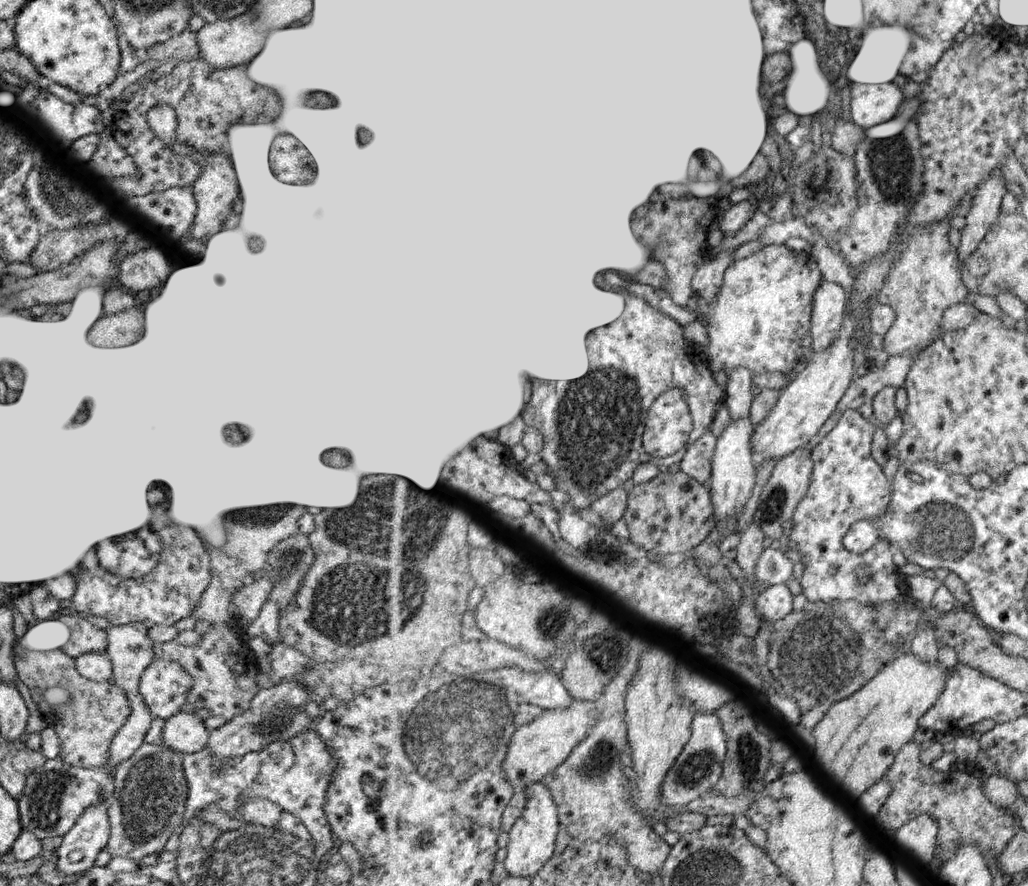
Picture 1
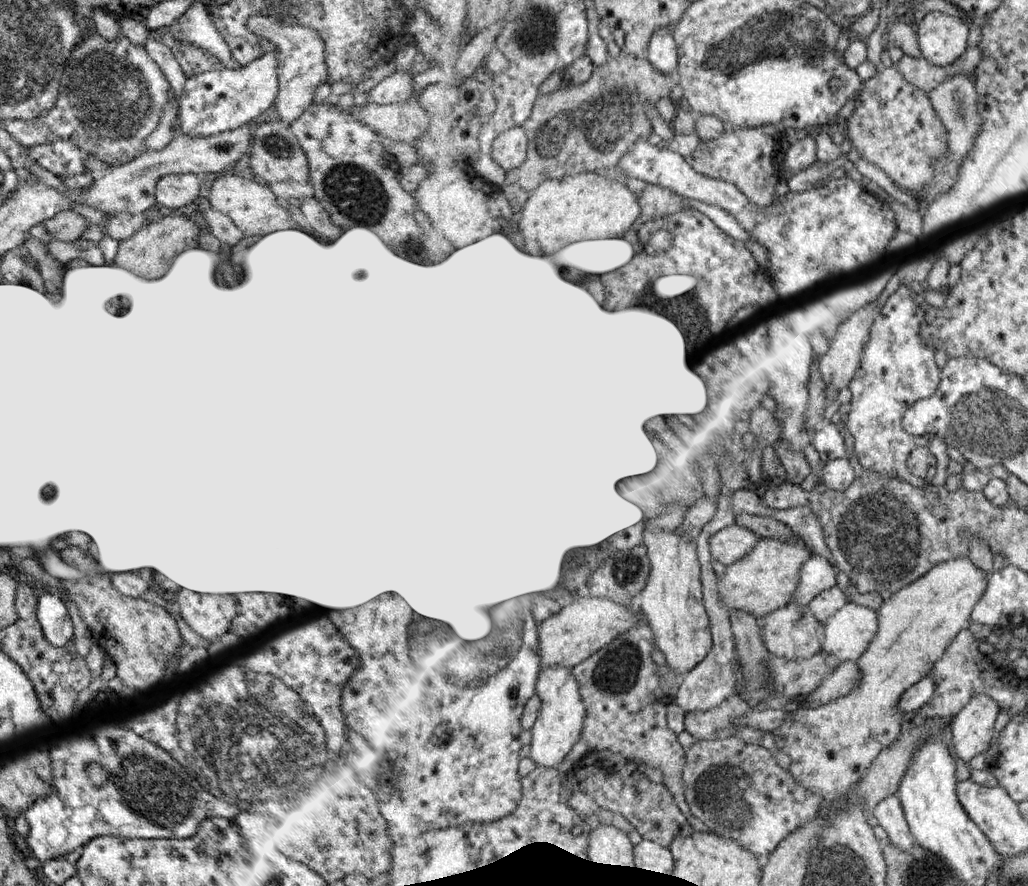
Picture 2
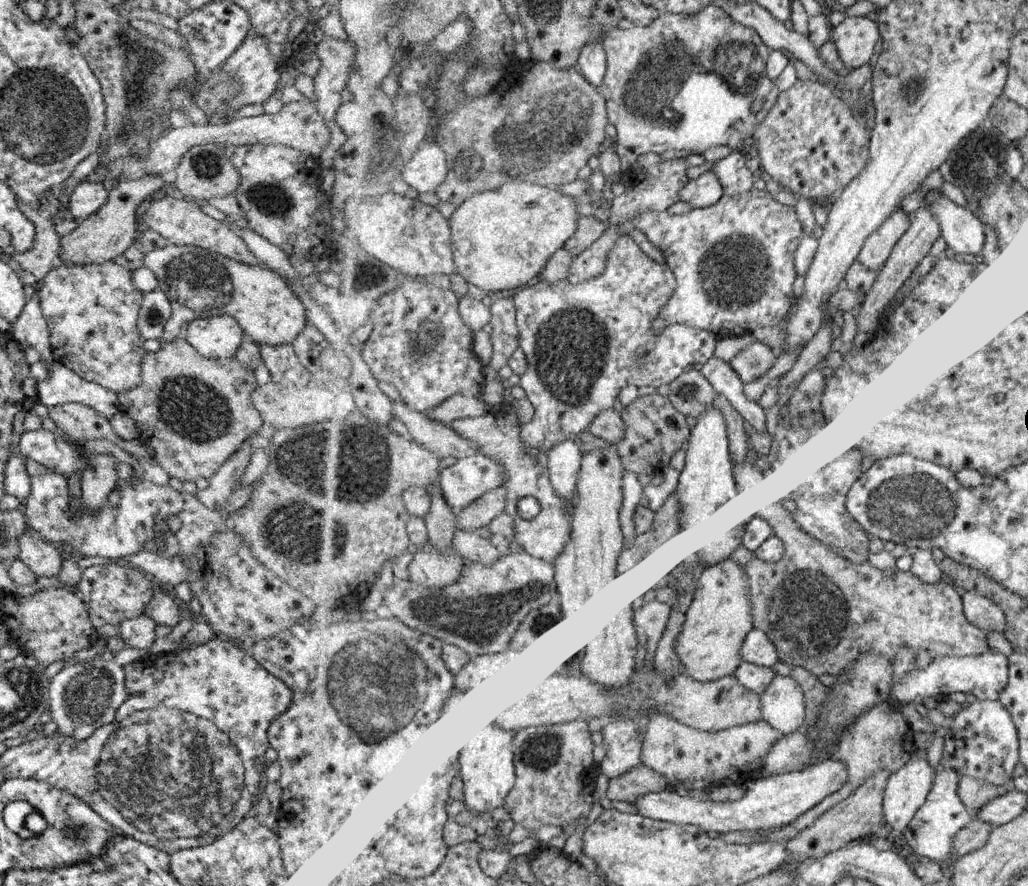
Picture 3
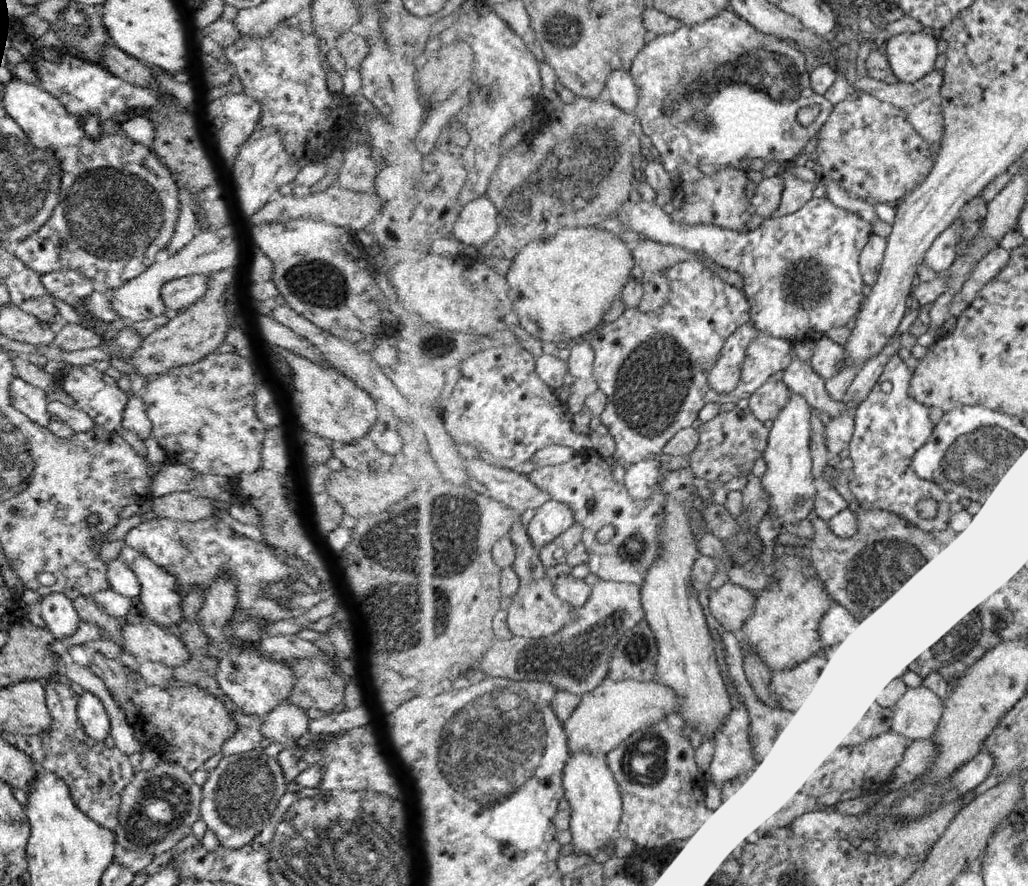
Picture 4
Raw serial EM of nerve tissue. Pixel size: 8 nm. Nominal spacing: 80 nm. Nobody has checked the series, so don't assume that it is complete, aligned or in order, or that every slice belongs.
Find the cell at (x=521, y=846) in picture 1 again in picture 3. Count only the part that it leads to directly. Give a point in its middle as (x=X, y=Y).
(x=487, y=760)

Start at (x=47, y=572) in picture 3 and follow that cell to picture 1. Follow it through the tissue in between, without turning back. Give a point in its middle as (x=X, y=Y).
(x=75, y=637)

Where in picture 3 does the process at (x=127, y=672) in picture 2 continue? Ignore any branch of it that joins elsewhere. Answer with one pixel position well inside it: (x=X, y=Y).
(x=53, y=624)

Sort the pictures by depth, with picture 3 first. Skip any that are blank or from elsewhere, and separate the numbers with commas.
3, 4, 2, 1

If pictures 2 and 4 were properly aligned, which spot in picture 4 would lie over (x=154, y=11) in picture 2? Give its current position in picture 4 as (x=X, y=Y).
(x=153, y=122)

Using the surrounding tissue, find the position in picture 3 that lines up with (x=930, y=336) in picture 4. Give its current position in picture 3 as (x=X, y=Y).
(x=853, y=347)

